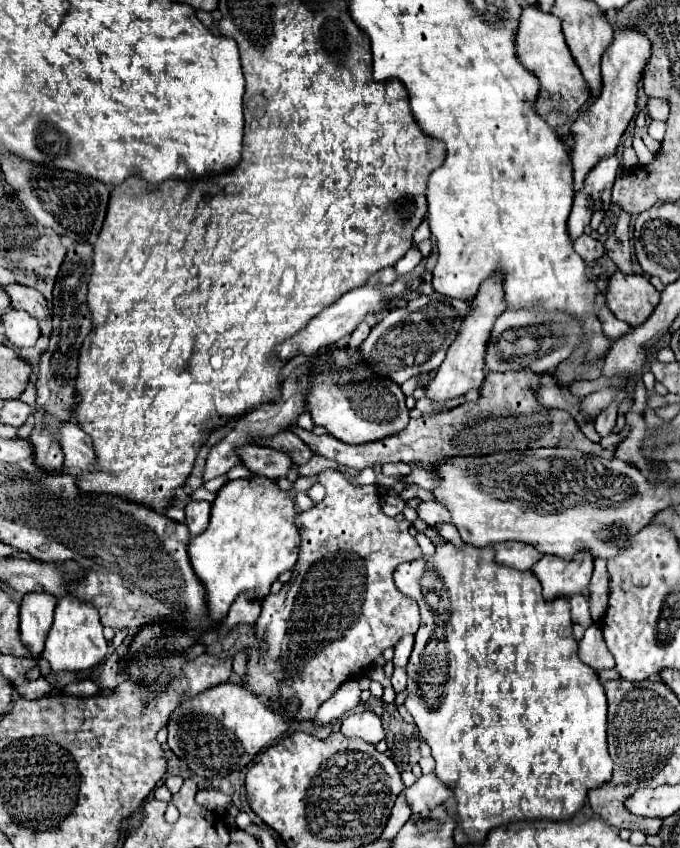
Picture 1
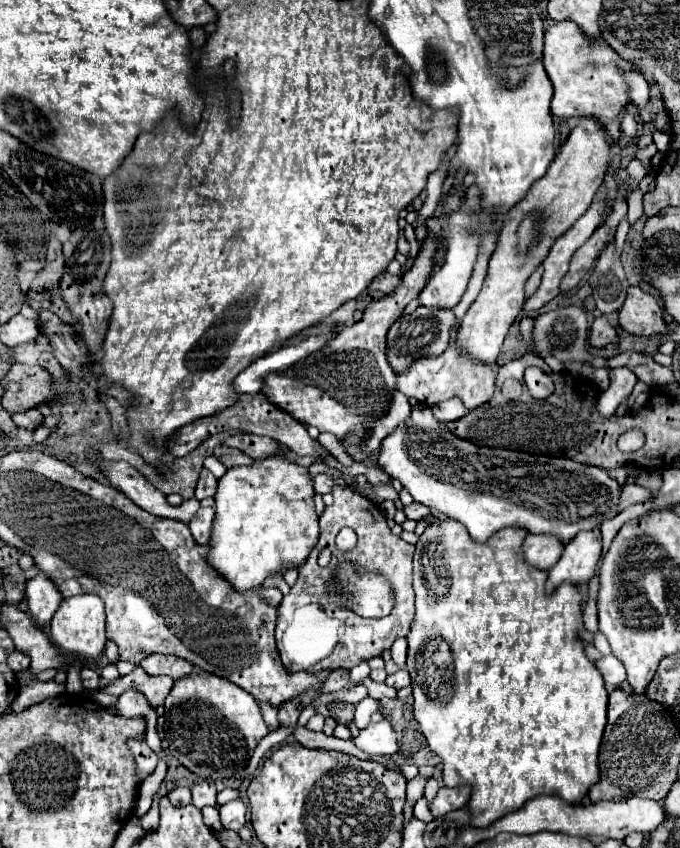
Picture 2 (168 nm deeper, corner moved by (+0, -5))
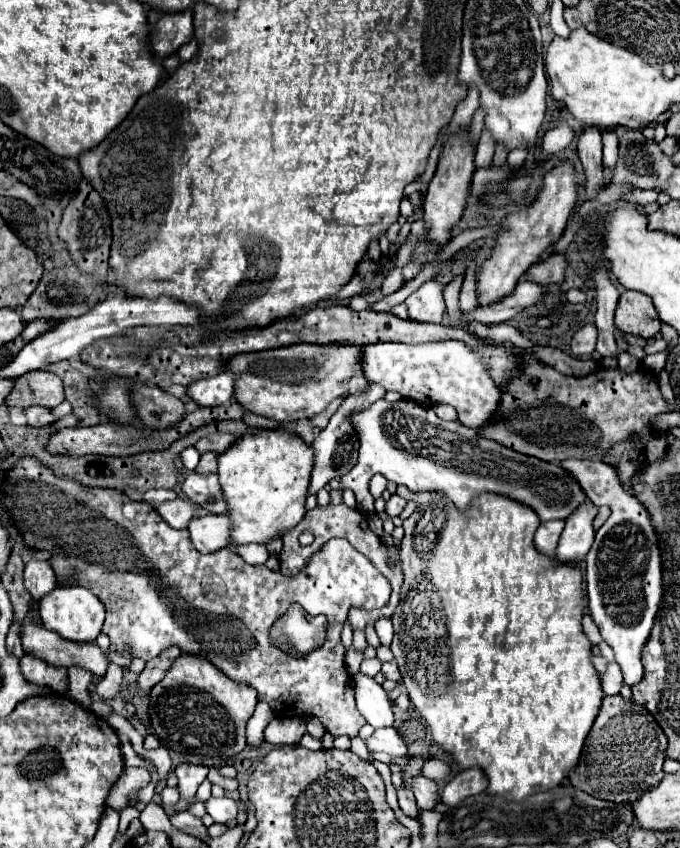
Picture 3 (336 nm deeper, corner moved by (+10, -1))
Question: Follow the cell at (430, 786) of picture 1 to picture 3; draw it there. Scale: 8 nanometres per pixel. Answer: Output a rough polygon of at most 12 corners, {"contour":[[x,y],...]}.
{"contour":[[478,768],[458,772],[440,792],[440,802],[456,806],[486,788]]}

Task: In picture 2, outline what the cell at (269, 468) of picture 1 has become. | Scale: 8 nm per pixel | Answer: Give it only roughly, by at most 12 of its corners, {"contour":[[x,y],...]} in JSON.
{"contour":[[218,446],[216,456],[226,468],[248,466],[252,458],[240,450]]}

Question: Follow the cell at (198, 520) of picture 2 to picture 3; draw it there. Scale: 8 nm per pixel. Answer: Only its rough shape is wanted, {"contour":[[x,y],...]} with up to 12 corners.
{"contour":[[224,514],[192,518],[188,532],[202,554],[228,546]]}

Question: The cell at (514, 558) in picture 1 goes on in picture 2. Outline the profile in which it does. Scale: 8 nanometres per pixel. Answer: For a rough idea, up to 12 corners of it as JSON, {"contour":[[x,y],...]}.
{"contour":[[528,534],[522,550],[530,566],[548,570],[564,544],[554,534]]}

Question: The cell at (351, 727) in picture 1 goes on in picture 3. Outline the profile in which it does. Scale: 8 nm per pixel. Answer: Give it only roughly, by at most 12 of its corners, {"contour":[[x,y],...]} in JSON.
{"contour":[[376,728],[364,742],[392,758],[408,754],[394,728]]}

